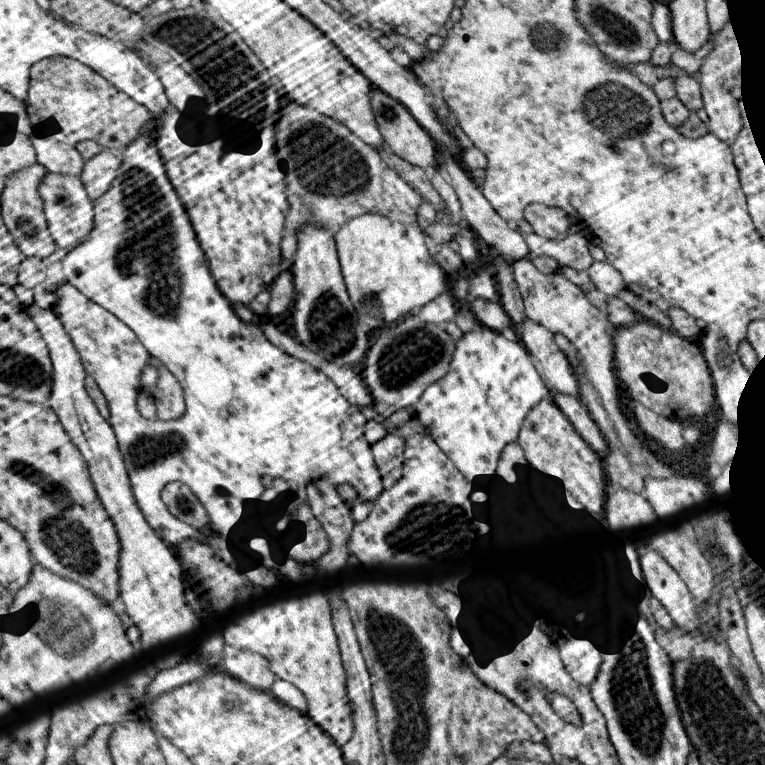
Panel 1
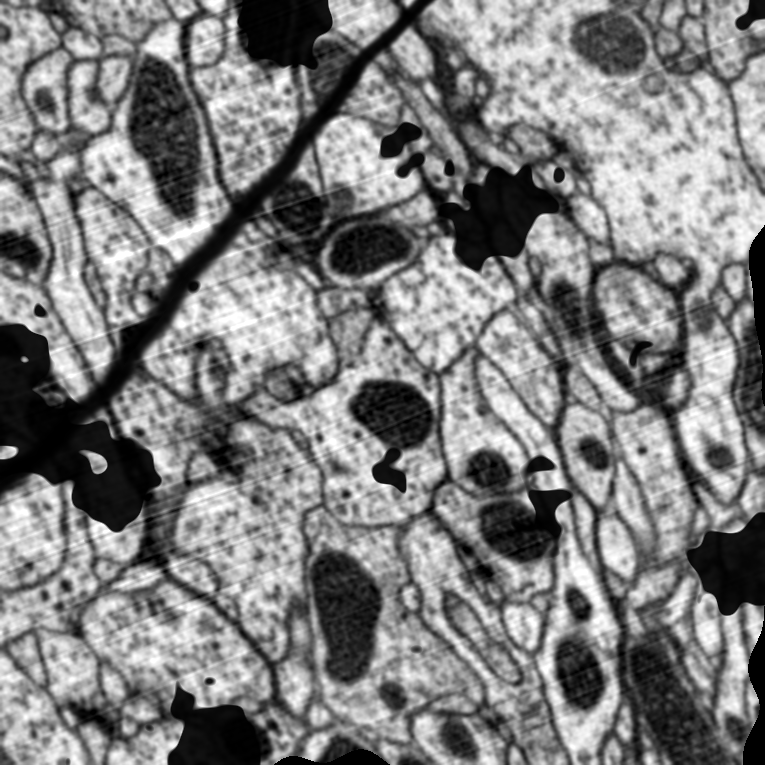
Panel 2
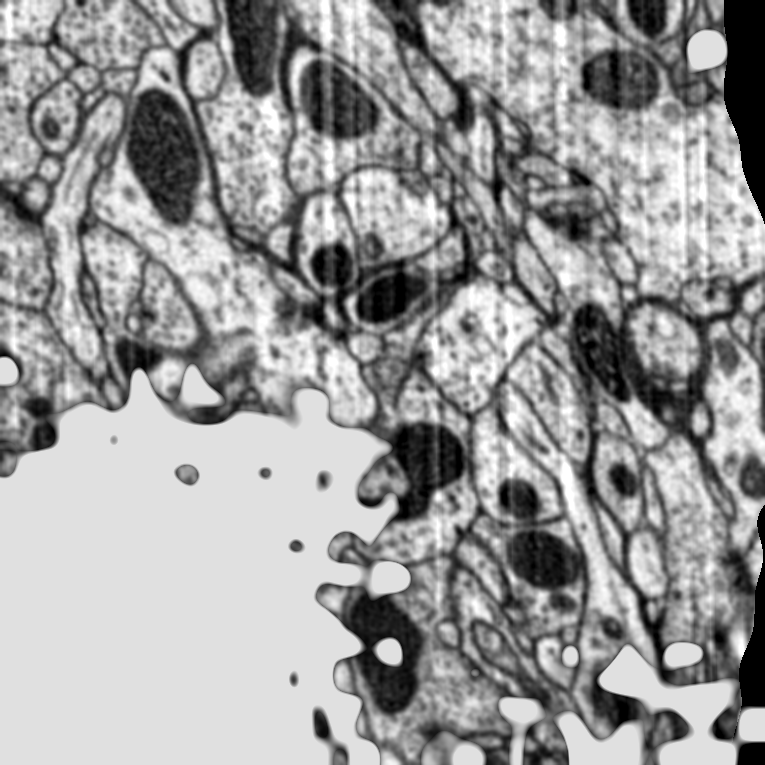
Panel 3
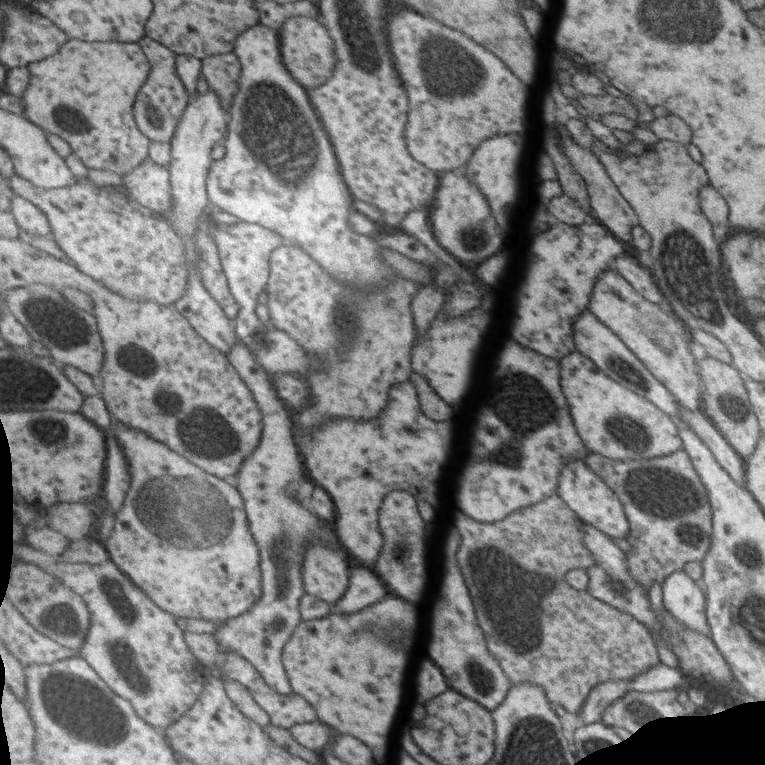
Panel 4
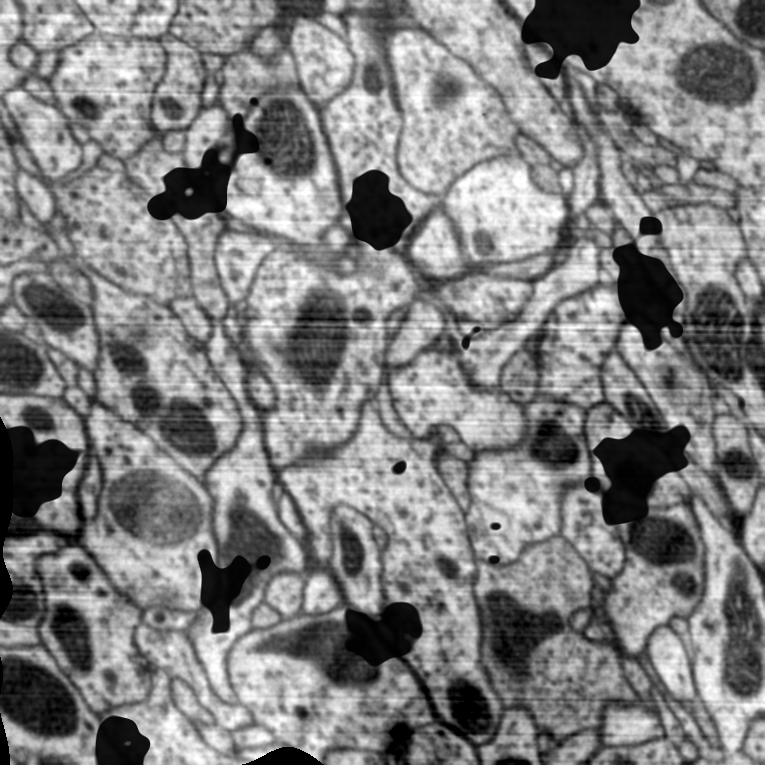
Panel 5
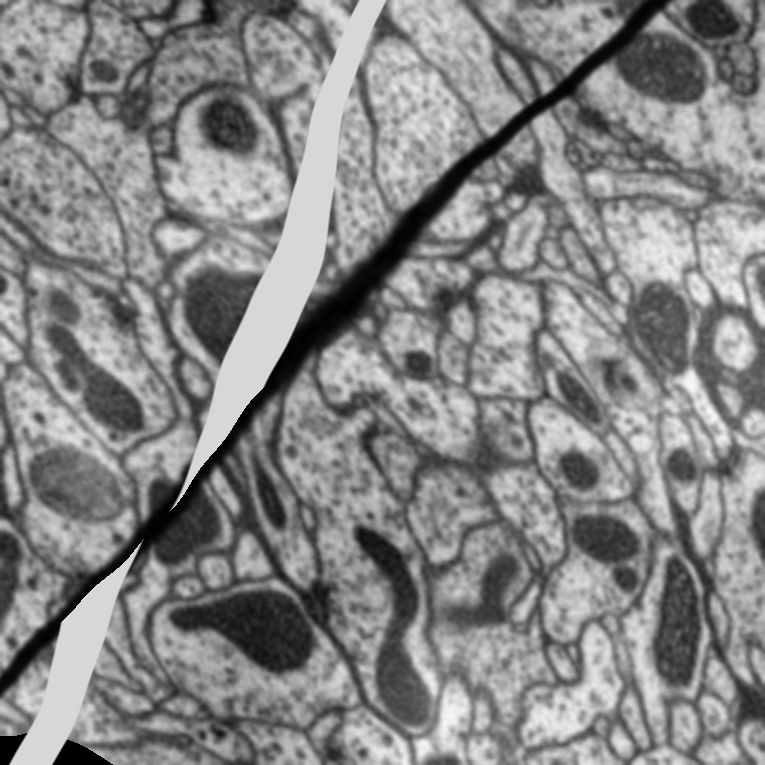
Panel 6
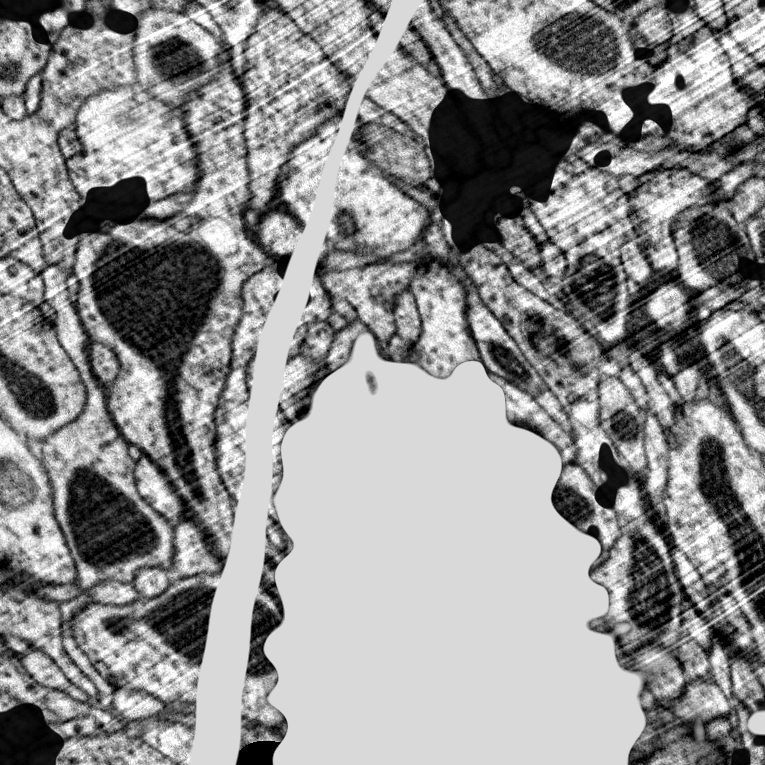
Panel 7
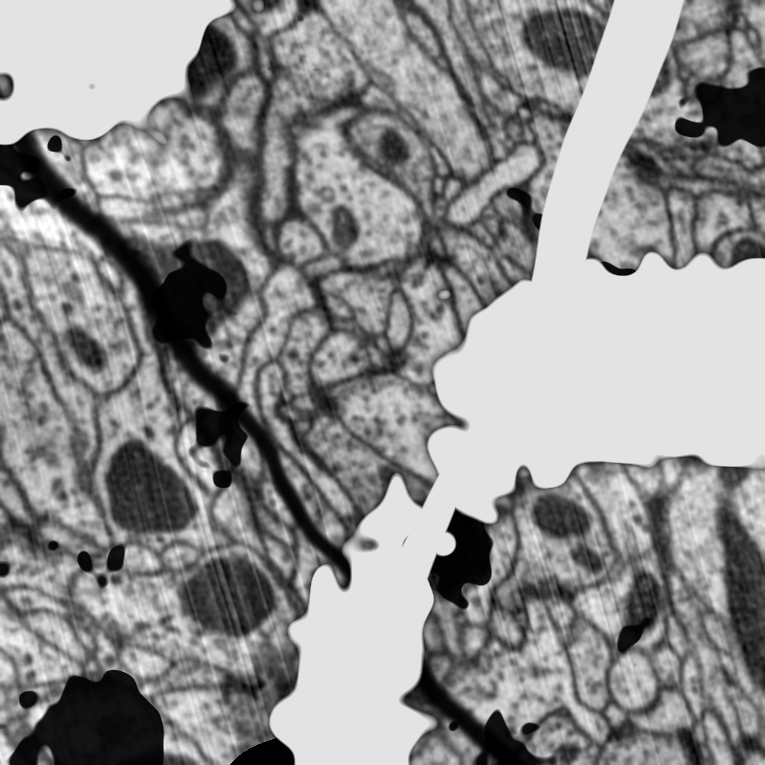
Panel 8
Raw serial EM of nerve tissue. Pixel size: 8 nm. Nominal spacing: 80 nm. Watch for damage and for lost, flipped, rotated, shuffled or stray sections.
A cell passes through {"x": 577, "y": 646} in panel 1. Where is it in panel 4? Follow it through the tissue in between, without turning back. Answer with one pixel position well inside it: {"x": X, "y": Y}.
{"x": 683, "y": 599}

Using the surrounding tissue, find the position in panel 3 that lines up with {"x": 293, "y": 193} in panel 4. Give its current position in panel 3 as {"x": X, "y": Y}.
{"x": 171, "y": 210}

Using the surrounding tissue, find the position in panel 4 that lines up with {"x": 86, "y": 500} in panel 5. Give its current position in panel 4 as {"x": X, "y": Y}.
{"x": 112, "y": 509}

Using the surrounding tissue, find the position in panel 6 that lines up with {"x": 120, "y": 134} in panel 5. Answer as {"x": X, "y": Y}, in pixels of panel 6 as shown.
{"x": 46, "y": 101}

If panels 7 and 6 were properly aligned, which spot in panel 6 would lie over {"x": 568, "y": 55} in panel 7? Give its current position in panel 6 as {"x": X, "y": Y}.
{"x": 640, "y": 77}

